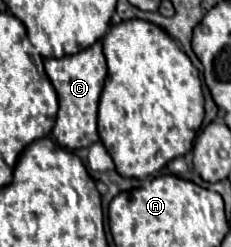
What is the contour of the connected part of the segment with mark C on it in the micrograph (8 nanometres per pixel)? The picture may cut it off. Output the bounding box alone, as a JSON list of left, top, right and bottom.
[44,42,106,150]

